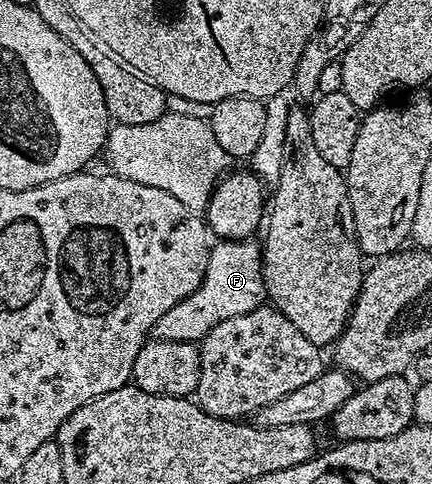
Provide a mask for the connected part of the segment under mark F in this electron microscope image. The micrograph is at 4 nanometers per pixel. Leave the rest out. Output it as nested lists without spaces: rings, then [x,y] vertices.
[[[254,238],[219,239],[209,253],[209,265],[201,285],[189,297],[177,301],[153,325],[151,335],[165,341],[185,341],[198,344],[213,329],[229,317],[241,317],[253,309],[264,306],[263,257],[260,244]]]

